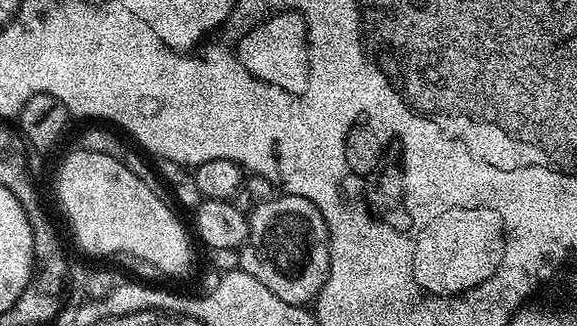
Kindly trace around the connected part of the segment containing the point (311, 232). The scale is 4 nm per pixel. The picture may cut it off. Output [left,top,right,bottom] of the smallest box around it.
[237,195,331,306]

